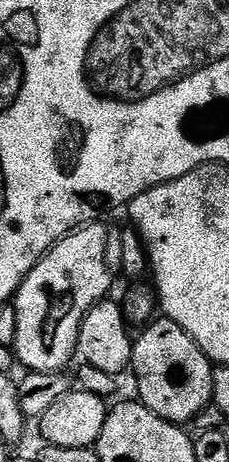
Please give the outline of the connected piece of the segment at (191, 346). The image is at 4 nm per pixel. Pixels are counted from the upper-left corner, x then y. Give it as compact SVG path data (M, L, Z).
M166 317L156 318L142 328L131 349L130 370L135 371L135 383L139 386L138 402L144 403L157 417L176 425L195 421L207 407L212 406L213 364L207 355L177 325Z

